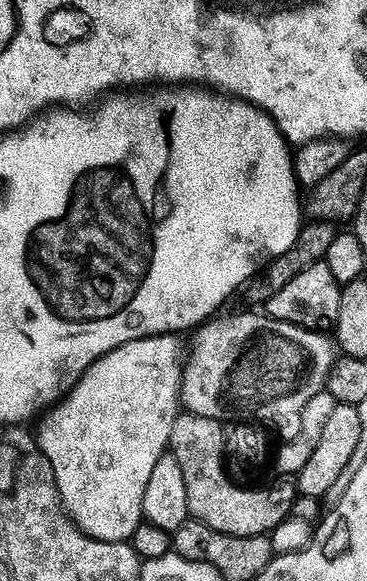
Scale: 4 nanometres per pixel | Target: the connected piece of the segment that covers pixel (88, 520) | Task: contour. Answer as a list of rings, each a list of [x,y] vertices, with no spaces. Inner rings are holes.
[[[174,334],[143,336],[141,340],[116,346],[92,362],[70,391],[37,421],[38,444],[42,447],[39,449],[52,466],[62,506],[70,519],[92,538],[126,542],[136,526],[143,523],[144,486],[148,486],[156,458],[167,451],[172,422],[180,414],[178,387],[184,352],[178,349],[178,340]]]

